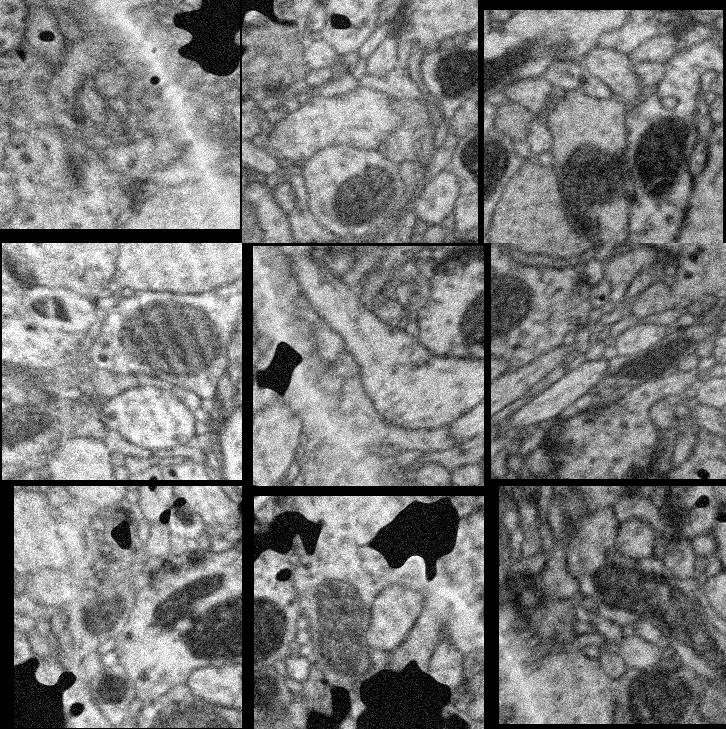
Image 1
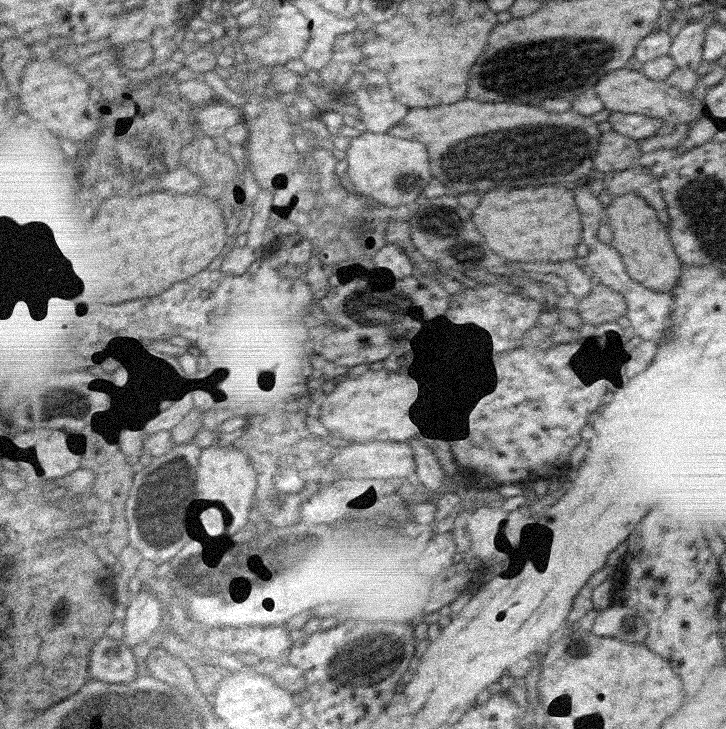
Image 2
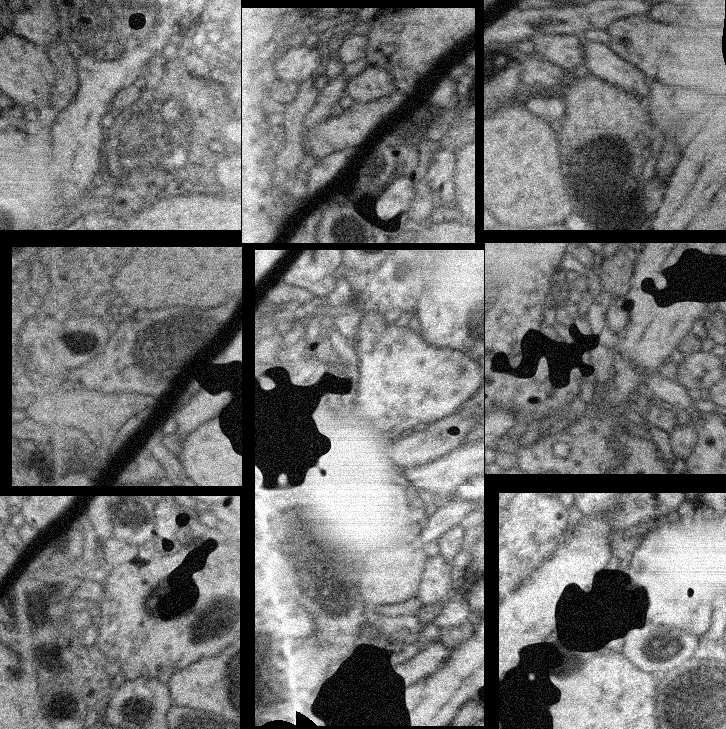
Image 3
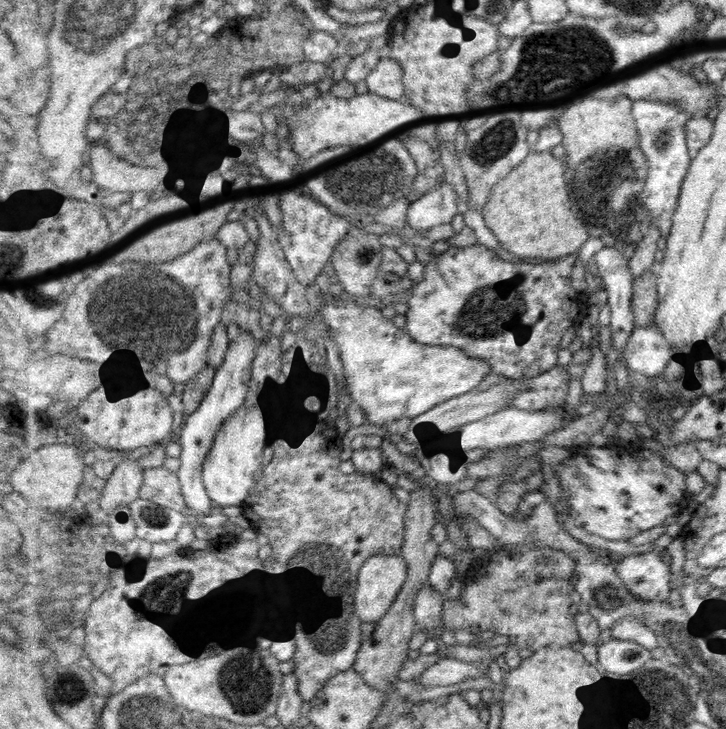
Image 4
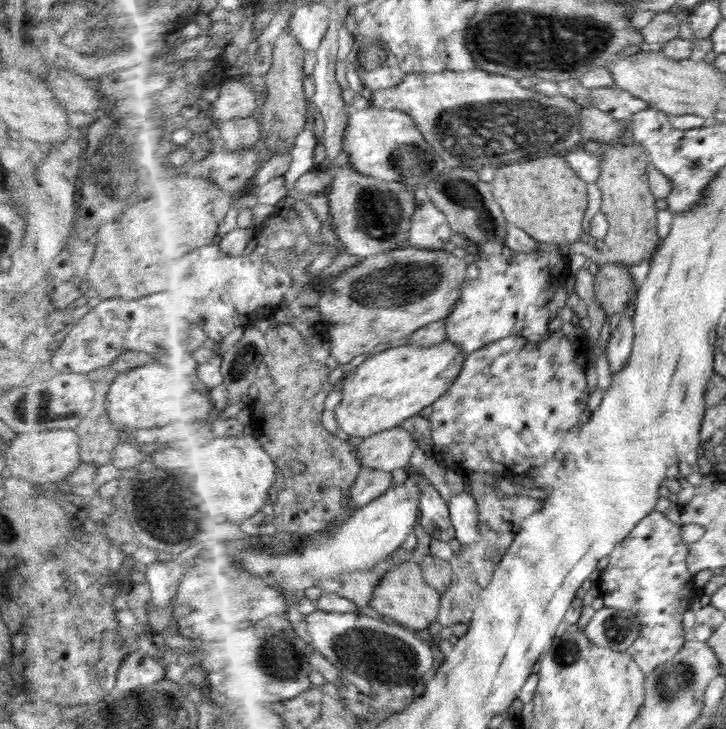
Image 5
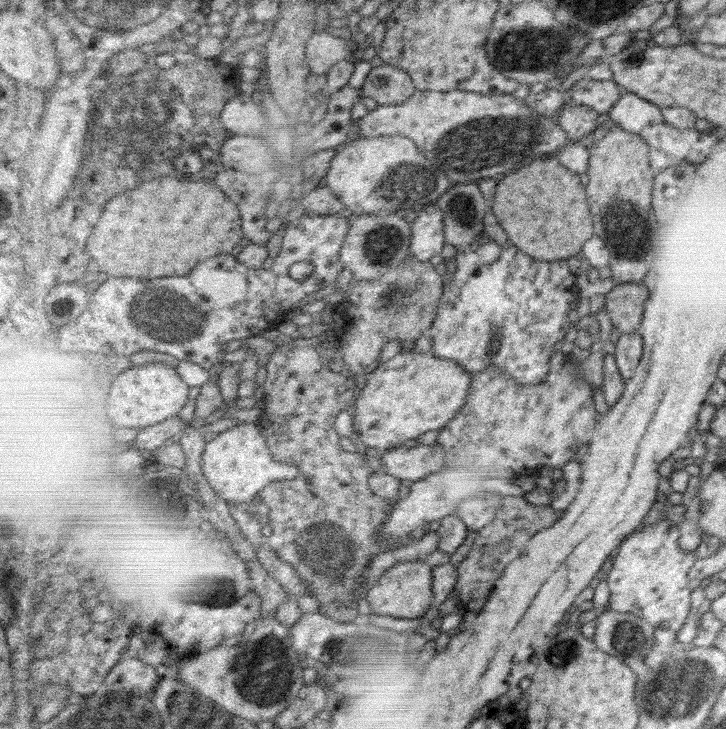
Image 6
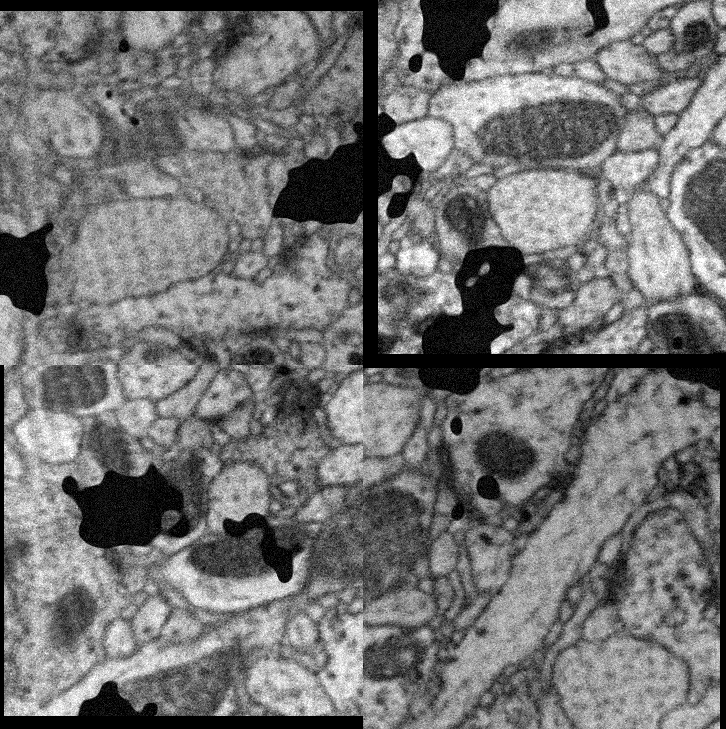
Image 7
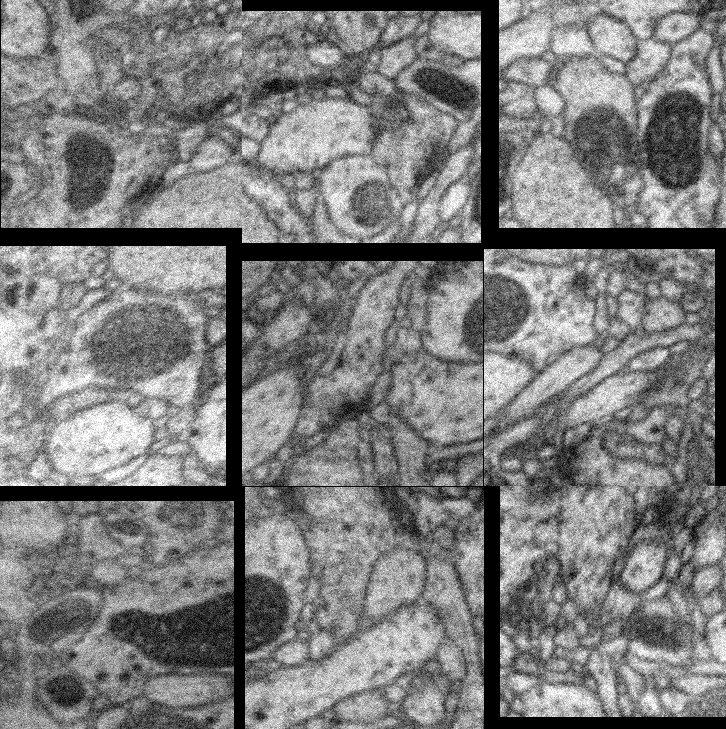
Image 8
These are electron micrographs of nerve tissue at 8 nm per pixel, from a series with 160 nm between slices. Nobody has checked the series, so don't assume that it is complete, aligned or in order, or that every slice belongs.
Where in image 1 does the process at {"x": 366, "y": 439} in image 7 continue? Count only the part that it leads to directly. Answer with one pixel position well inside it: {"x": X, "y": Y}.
{"x": 427, "y": 391}

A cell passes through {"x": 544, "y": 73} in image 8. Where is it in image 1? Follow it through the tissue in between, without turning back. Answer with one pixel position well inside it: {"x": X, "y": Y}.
{"x": 537, "y": 94}

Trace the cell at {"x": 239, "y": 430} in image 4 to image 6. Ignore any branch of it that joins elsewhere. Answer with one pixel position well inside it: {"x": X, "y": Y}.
{"x": 238, "y": 464}

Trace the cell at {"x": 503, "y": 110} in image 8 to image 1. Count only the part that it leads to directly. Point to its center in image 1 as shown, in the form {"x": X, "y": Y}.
{"x": 516, "y": 119}

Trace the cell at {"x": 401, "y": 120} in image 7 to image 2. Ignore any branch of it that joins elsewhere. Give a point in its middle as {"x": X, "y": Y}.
{"x": 382, "y": 110}

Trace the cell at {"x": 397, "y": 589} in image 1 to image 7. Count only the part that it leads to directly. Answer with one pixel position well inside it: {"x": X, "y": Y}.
{"x": 408, "y": 606}

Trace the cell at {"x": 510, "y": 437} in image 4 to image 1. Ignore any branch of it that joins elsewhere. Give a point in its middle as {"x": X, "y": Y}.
{"x": 576, "y": 384}

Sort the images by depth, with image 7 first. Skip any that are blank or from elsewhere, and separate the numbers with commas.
7, 2, 5, 6, 3, 4, 1, 8

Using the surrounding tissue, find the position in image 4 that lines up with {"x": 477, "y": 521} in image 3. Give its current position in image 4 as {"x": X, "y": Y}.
{"x": 458, "y": 519}

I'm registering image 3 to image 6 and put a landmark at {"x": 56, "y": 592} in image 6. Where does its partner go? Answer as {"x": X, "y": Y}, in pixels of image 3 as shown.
{"x": 51, "y": 606}

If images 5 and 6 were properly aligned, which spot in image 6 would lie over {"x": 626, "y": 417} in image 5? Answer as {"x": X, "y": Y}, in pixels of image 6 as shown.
{"x": 635, "y": 417}

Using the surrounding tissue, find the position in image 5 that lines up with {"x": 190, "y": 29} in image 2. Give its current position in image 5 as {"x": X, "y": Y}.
{"x": 194, "y": 25}

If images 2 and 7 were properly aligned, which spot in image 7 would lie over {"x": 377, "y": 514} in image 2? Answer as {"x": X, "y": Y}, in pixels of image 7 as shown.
{"x": 376, "y": 524}

